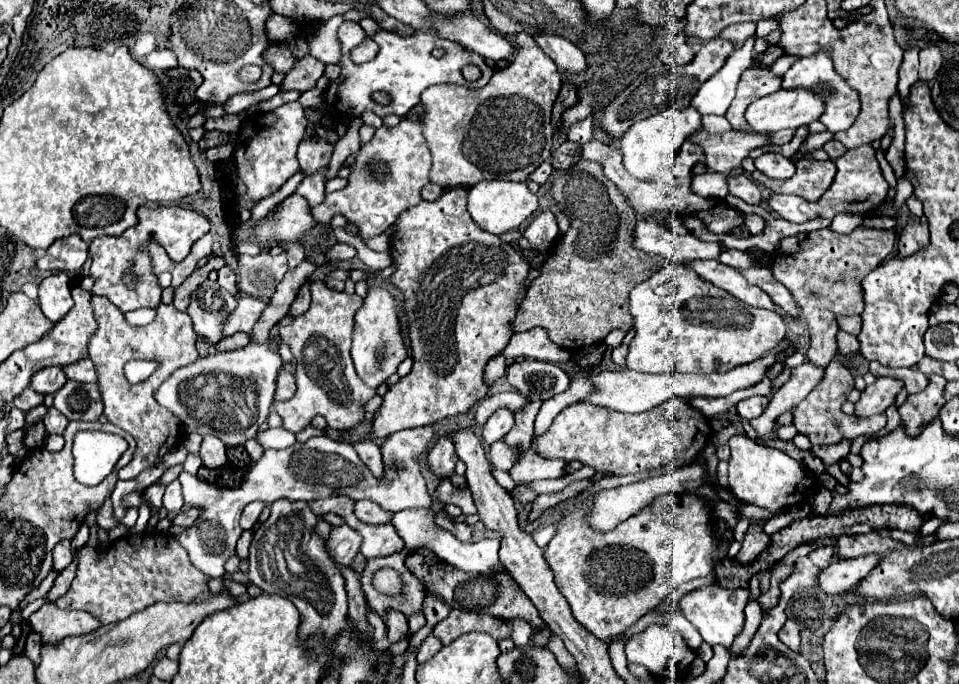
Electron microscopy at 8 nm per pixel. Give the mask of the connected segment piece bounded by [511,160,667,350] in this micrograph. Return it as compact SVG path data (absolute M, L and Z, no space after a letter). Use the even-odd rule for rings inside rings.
M579 160L567 174L561 174L553 182L553 196L559 202L561 210L573 222L571 222L569 232L565 232L559 238L559 242L555 244L547 262L543 264L541 276L531 282L515 320L511 322L511 330L513 330L513 334L517 334L517 332L525 332L525 330L541 326L541 328L547 328L549 338L555 344L559 344L567 350L575 350L575 348L591 346L595 342L605 340L605 336L615 328L629 330L633 326L631 312L629 312L629 292L639 282L649 280L649 276L653 276L653 272L661 270L667 262L663 256L655 254L651 258L651 254L639 252L631 246L629 240L633 238L633 228L637 224L637 216L635 216L633 208L627 204L625 196L621 196L617 186L603 176L601 166L597 162Z

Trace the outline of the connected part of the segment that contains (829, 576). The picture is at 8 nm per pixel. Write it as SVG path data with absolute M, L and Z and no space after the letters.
M859 556L855 560L837 560L827 570L819 572L819 578L815 580L815 588L831 596L849 592L849 588L855 586L857 580L863 580L871 572L875 562L877 562L875 556Z

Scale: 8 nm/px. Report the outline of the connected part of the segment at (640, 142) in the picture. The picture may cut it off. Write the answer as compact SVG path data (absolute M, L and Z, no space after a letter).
M687 106L683 110L675 110L675 108L667 108L661 110L645 120L635 122L629 132L621 138L621 152L623 152L623 166L629 170L631 176L639 178L639 180L651 180L655 174L669 170L675 162L677 152L681 150L683 142L695 134L699 128L703 126L701 114L697 114L697 110L693 106Z

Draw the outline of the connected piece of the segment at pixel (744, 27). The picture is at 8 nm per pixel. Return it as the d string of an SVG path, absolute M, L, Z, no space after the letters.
M743 22L743 24L733 24L733 26L727 26L723 32L721 32L721 38L729 40L735 50L741 48L741 44L755 34L755 24L753 22Z

